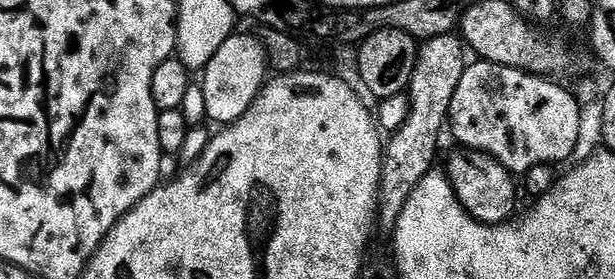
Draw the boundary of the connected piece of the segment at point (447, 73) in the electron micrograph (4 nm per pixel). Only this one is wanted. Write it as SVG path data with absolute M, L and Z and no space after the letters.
M451 33L424 40L418 48L416 65L407 88L410 98L408 117L389 137L382 158L377 219L387 233L397 227L399 214L415 185L432 170L431 159L437 147L439 131L448 120L451 97L467 66L463 53L465 49L460 38Z

